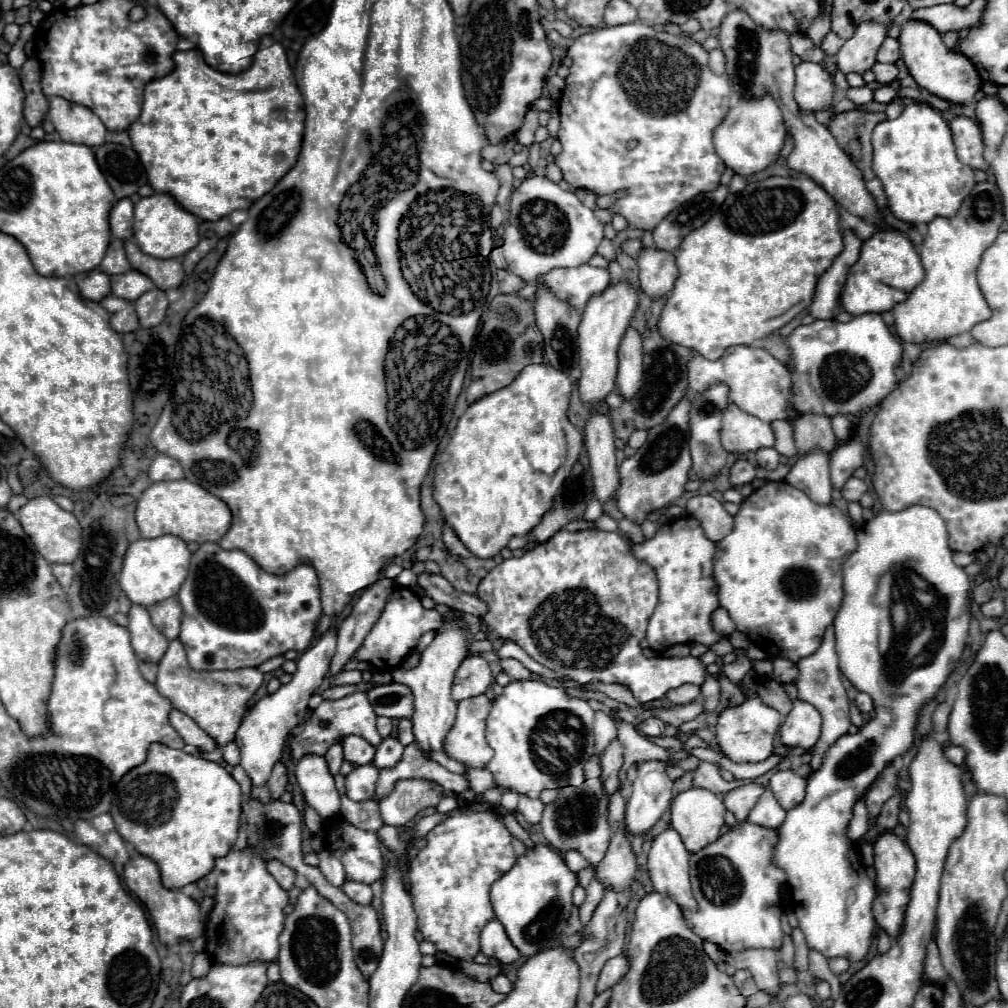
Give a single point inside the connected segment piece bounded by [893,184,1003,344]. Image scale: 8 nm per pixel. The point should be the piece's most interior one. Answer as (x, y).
(948, 302)

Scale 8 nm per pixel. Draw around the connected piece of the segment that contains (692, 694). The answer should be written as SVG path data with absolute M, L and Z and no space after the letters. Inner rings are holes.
M683 684L683 686L675 688L675 690L669 690L665 696L667 696L667 700L671 704L681 706L681 704L691 704L693 700L697 700L699 692L701 692L701 688L697 684Z

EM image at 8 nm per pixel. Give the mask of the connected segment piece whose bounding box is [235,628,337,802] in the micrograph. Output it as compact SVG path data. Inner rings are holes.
M329 628L327 632L321 634L321 638L317 638L315 646L301 652L301 656L297 660L297 672L293 674L291 682L283 684L275 694L265 696L253 708L249 708L243 718L243 724L237 730L235 742L241 750L241 766L253 780L251 794L255 794L261 802L271 802L271 798L267 798L267 778L269 778L275 762L283 754L283 746L285 746L285 740L287 740L291 728L295 728L301 722L301 718L305 716L311 694L315 694L315 690L321 686L323 678L327 676L329 662L335 654L335 648L337 648L337 630Z

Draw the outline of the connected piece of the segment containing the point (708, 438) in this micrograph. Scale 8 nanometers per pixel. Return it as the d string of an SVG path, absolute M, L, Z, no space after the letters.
M717 384L703 394L693 394L693 398L691 398L691 442L689 442L689 446L691 446L693 470L701 480L709 480L709 478L717 476L725 464L727 452L721 446L719 430L721 430L723 410L727 408L727 404L729 404L727 386L723 386L723 384Z

